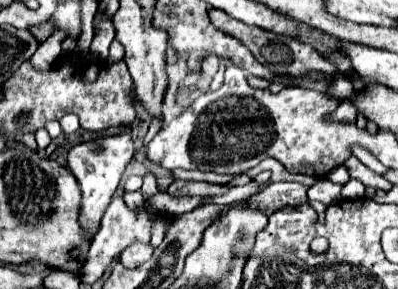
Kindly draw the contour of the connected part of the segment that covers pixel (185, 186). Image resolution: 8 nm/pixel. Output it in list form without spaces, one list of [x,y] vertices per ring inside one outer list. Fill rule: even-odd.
[[[175,181],[169,187],[171,195],[221,195],[227,193],[231,187],[229,185],[213,185],[213,183],[205,183],[205,181]]]

